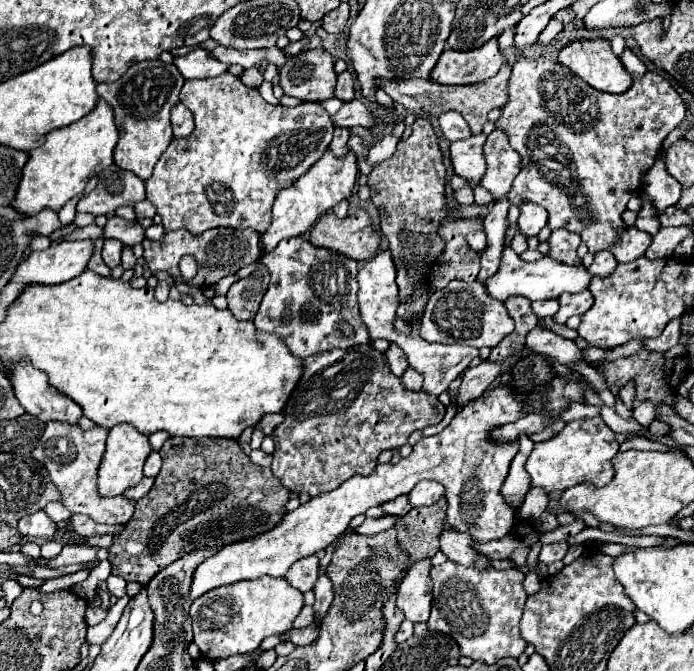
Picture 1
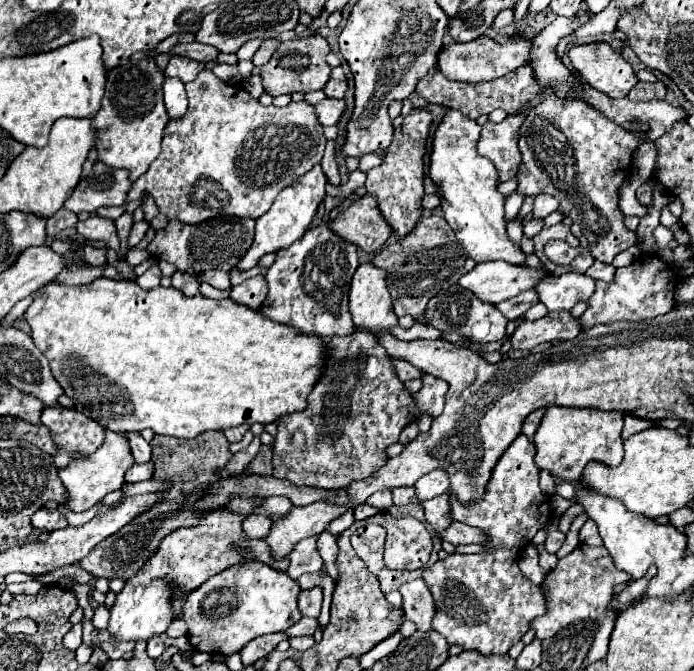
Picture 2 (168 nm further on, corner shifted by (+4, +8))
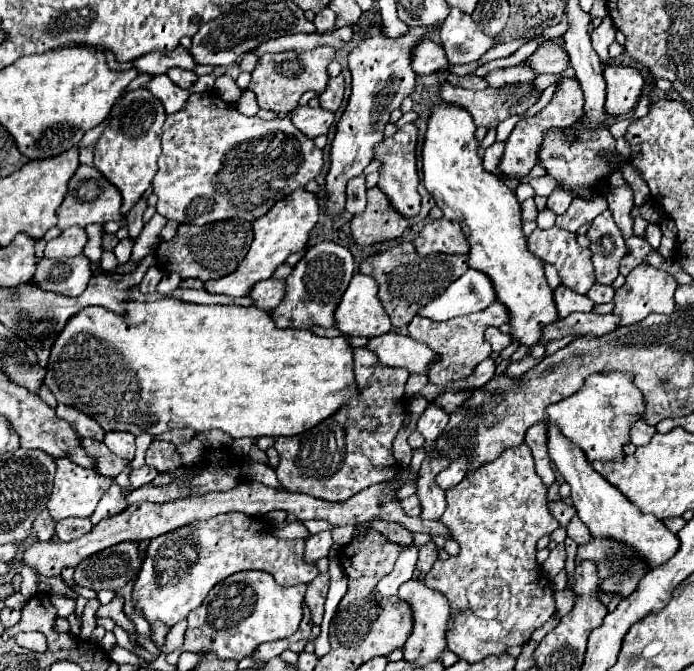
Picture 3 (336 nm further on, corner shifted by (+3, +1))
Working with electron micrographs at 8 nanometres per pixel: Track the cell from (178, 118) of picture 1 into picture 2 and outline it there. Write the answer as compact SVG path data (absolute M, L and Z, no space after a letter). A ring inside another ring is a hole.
M166 78L164 84L162 84L162 90L164 90L164 104L166 104L166 110L168 110L168 116L170 118L182 116L188 108L184 82L174 80L174 78Z

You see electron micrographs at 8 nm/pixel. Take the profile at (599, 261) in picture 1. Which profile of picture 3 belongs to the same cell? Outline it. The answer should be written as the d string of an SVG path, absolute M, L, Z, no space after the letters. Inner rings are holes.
M595 283L589 291L587 291L587 297L593 299L593 303L609 303L615 295L615 289L611 285L601 285L601 283Z

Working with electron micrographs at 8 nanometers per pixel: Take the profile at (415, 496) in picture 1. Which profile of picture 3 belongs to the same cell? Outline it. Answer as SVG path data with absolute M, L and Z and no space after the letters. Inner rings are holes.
M459 457L455 463L451 463L445 471L441 471L435 479L435 485L439 485L441 489L451 489L455 487L459 481L465 479L465 473L467 473L467 459L465 457Z

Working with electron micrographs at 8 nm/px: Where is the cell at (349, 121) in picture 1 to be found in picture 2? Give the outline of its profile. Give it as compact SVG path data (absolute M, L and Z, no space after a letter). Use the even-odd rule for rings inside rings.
M324 98L322 102L318 102L318 104L314 106L316 116L318 116L318 122L320 122L322 126L334 126L334 124L340 120L340 116L342 116L344 106L346 106L344 100Z

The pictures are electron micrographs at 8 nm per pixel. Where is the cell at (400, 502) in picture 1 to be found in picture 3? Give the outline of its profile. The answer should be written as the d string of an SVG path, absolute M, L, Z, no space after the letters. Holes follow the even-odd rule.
M413 495L413 497L409 497L409 499L403 499L403 501L401 501L401 507L403 507L403 511L405 511L407 515L411 515L411 517L419 517L419 515L421 515L421 505L419 505L417 495Z

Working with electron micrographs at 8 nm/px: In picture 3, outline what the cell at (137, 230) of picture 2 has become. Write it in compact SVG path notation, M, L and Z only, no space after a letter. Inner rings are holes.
M125 237L125 239L121 239L119 241L119 245L115 247L115 257L117 257L117 261L119 261L119 265L125 265L129 259L131 259L131 249L133 249L133 245L135 245L135 239L131 239L131 237Z

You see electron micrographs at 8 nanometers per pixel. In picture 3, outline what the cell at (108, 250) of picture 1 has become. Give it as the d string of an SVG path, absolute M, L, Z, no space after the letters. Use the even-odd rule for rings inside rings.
M85 255L49 259L41 257L37 263L37 271L33 275L35 285L45 291L63 293L63 295L81 295L93 277L91 261Z

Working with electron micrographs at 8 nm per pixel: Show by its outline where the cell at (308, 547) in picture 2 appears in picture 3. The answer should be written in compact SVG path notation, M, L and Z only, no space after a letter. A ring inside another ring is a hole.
M323 531L323 533L311 535L311 537L305 541L305 555L303 555L305 563L313 565L313 563L317 563L321 557L327 557L331 545L333 545L331 531Z

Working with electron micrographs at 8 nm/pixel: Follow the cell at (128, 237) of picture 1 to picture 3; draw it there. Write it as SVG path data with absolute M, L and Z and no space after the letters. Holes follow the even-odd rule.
M69 227L65 229L59 237L51 239L45 247L45 255L51 259L59 259L59 257L75 257L79 253L83 253L87 245L87 235L83 227Z

